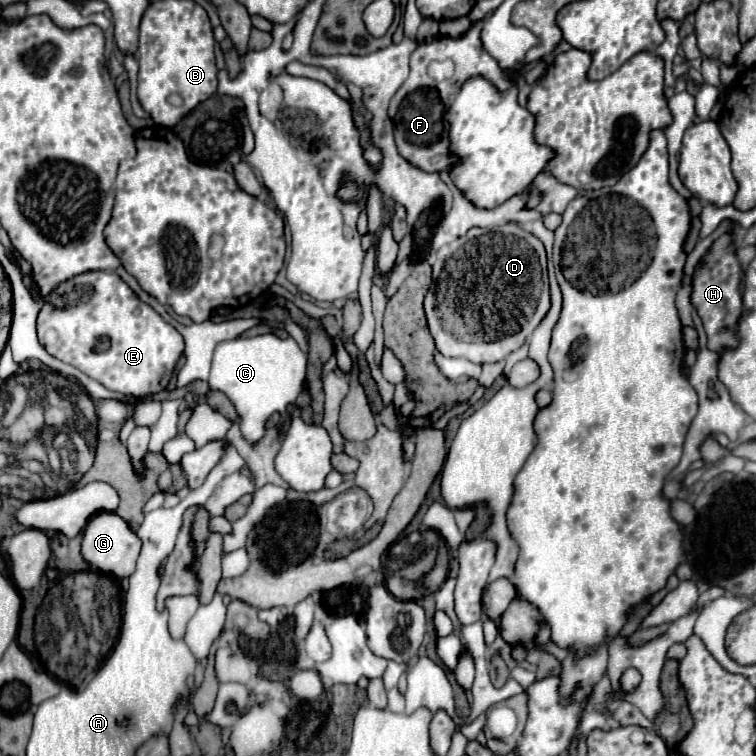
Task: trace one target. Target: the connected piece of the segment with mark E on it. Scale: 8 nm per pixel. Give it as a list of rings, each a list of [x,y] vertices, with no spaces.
[[[85,271],[57,287],[37,319],[39,341],[47,353],[89,373],[89,377],[101,381],[107,389],[129,397],[143,399],[167,387],[183,355],[185,341],[115,271]]]

